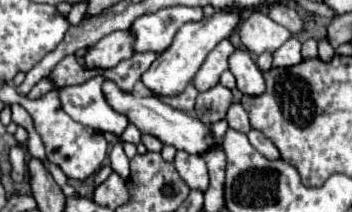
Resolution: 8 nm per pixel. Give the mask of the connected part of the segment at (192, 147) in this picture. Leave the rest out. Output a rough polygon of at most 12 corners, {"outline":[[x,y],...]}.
{"outline":[[104,81],[114,111],[142,133],[190,155],[218,145],[210,125]]}

